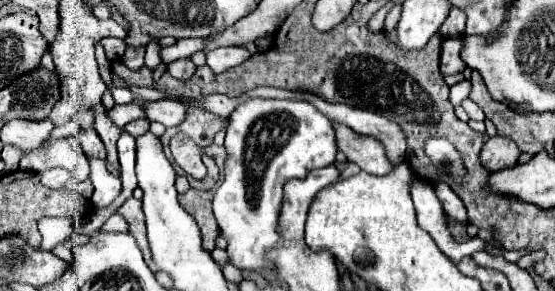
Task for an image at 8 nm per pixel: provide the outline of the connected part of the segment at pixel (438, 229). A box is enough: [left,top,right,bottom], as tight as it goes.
[410,181,484,263]

